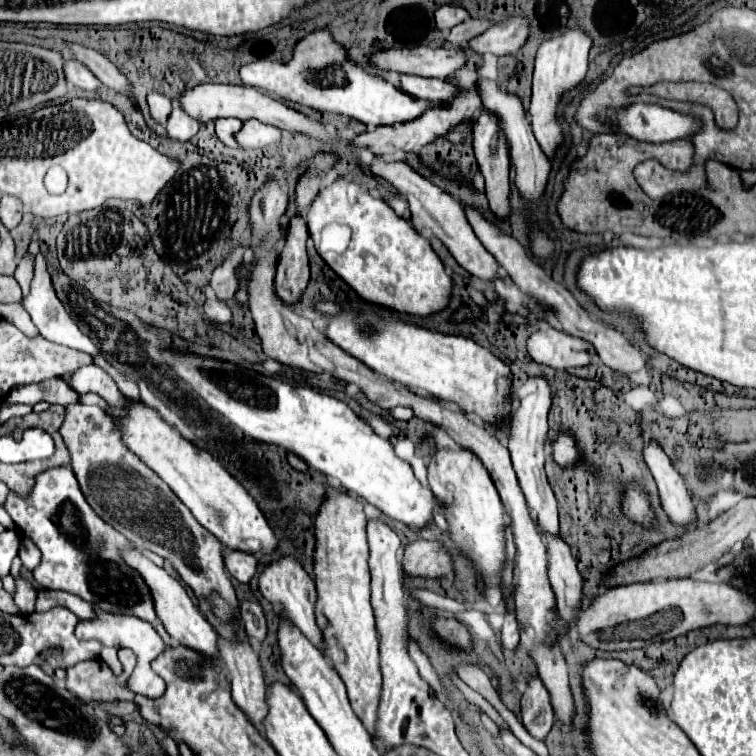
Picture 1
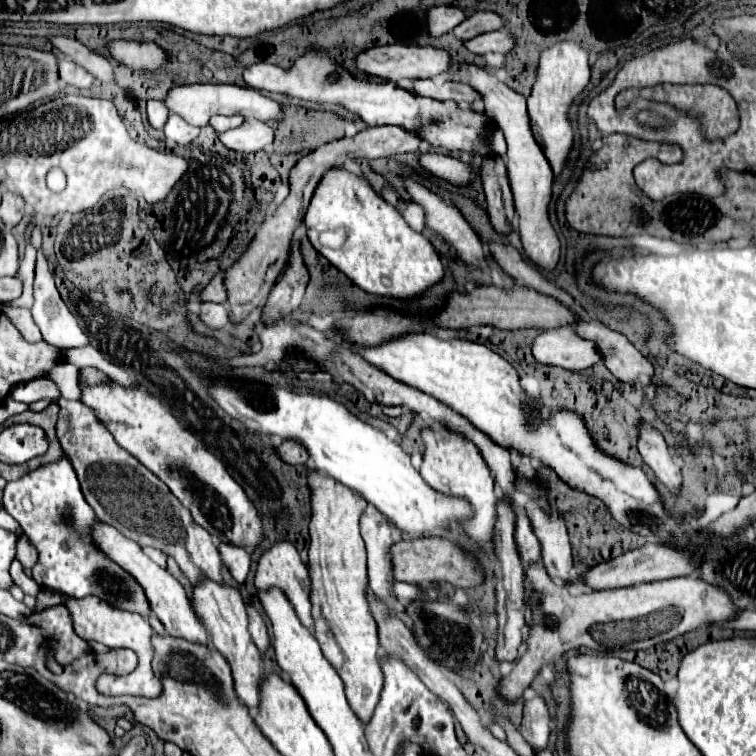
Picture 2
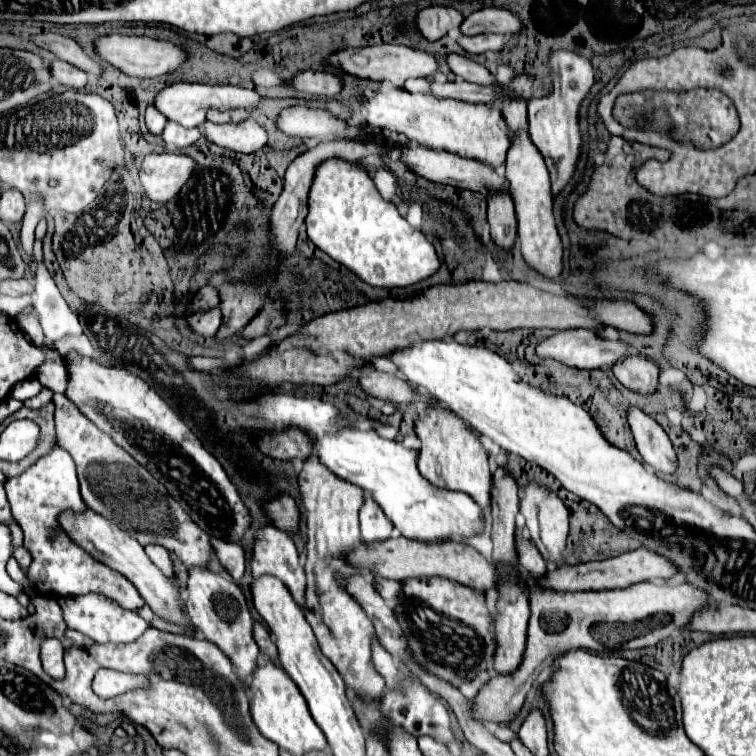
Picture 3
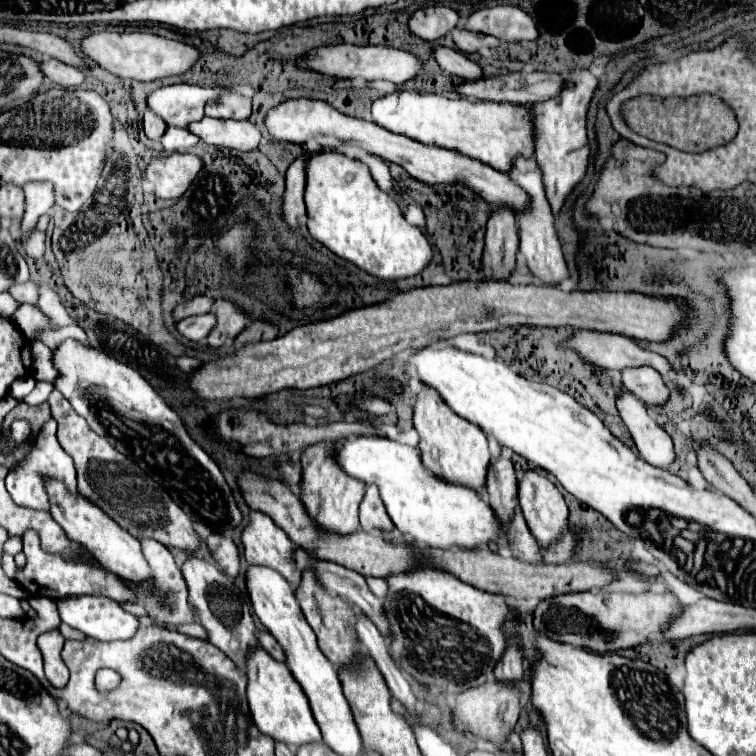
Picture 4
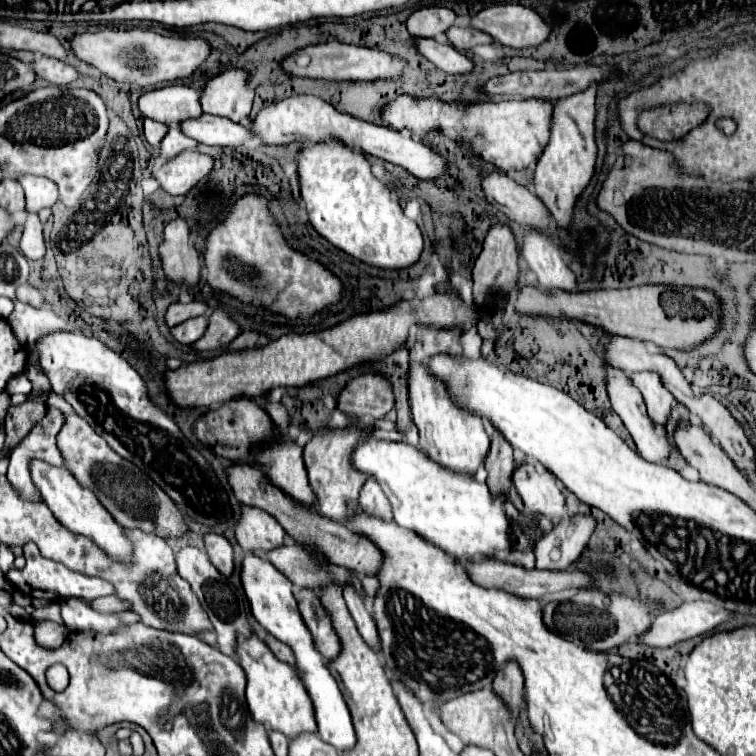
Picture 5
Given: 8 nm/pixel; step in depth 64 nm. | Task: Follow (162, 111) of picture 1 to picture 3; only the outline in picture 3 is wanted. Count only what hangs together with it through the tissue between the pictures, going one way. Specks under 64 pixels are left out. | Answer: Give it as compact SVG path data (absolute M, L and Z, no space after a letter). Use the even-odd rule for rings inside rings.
M150 104L146 108L146 126L148 126L148 130L158 136L158 134L162 134L164 124L166 124L166 116L162 112L156 112L156 106Z

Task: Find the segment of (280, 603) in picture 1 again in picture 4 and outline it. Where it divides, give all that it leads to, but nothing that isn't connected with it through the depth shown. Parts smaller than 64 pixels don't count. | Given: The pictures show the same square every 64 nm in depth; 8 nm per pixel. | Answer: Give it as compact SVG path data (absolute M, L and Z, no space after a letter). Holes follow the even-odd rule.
M252 512L250 524L242 532L242 542L244 556L250 566L266 566L276 570L294 590L298 590L302 584L302 570L294 560L294 542L272 522L270 516Z

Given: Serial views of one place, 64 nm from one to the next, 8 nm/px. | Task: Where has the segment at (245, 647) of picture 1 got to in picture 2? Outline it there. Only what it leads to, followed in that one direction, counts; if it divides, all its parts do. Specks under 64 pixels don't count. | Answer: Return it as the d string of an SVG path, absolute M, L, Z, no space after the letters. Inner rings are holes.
M202 580L198 586L194 586L194 598L192 608L200 616L202 624L208 628L212 646L228 660L232 668L234 678L234 690L238 698L248 706L250 714L256 716L260 706L260 682L262 682L262 656L256 644L252 644L252 638L248 634L248 618L246 618L246 604L240 596L240 592L232 586L224 588L212 580Z

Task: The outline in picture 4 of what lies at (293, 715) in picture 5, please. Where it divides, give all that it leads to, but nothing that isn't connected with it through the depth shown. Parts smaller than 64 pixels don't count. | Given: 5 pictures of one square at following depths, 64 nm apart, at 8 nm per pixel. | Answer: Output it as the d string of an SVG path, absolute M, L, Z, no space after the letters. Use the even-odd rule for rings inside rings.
M258 648L252 656L248 656L246 676L250 714L262 734L288 744L292 750L296 750L300 744L322 742L322 734L310 712L308 698L304 696L300 684L296 684L284 662L276 662L272 656L268 656L268 652Z

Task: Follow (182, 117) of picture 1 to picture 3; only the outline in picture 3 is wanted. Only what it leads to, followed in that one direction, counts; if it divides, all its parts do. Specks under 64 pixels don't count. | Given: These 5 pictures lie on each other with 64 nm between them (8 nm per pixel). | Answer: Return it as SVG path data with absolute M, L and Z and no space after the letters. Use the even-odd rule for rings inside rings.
M168 122L164 132L162 132L162 140L168 146L176 146L176 148L186 148L190 144L194 144L198 138L202 136L202 132L198 128L184 128L182 124L176 122Z

